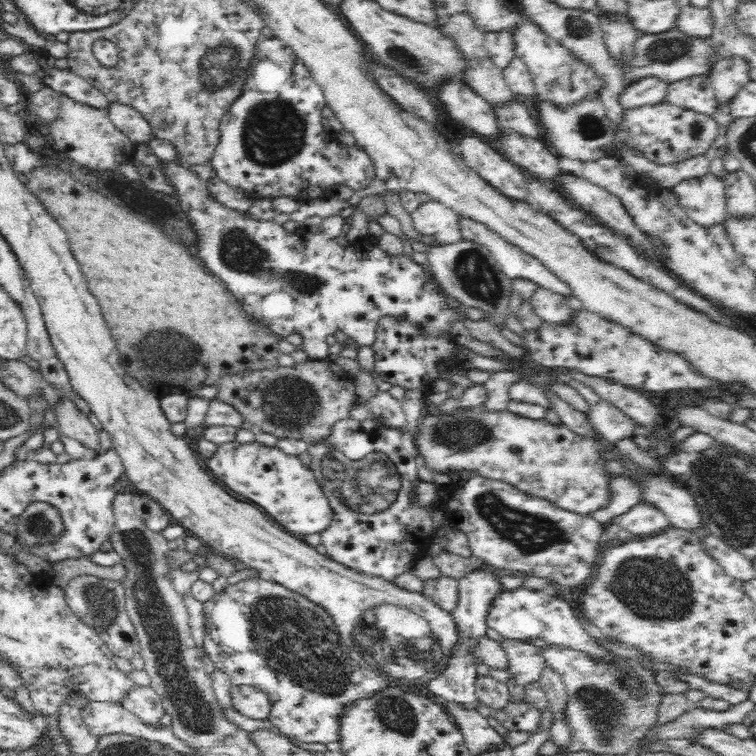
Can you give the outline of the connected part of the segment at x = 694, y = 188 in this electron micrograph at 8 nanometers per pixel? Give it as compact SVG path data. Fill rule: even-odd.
M708 174L697 180L682 182L672 193L698 224L711 225L725 216L725 186L720 178Z

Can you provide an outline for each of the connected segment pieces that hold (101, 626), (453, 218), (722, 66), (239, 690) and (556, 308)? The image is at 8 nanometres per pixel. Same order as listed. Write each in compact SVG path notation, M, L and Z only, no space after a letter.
M80 574L68 580L63 589L63 598L71 614L79 618L88 628L93 628L110 653L128 660L141 655L141 647L126 610L122 581L106 580L92 574Z
M440 201L422 203L411 213L413 225L426 239L438 243L455 243L463 240L462 217Z
M720 61L714 66L709 75L709 80L714 89L714 97L718 107L729 106L744 86L748 77L748 67L742 61Z
M229 686L228 698L232 710L236 710L240 716L248 720L264 720L270 712L269 700L262 692L258 692L252 686Z
M538 287L529 298L529 307L546 322L564 322L569 319L572 310L566 298Z

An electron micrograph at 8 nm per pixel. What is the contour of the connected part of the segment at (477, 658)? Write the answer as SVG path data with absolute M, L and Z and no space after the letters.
M484 634L477 636L475 643L466 650L472 666L486 666L490 670L506 670L509 667L509 657L498 641Z

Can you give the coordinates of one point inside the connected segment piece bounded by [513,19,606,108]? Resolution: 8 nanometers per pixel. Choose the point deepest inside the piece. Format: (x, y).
(562, 78)

